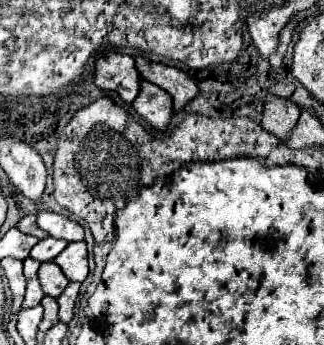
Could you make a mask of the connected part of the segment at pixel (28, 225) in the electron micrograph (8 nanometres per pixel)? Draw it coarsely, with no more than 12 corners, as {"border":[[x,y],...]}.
{"border":[[27,214],[17,228],[35,238],[47,238],[37,224],[35,214]]}

